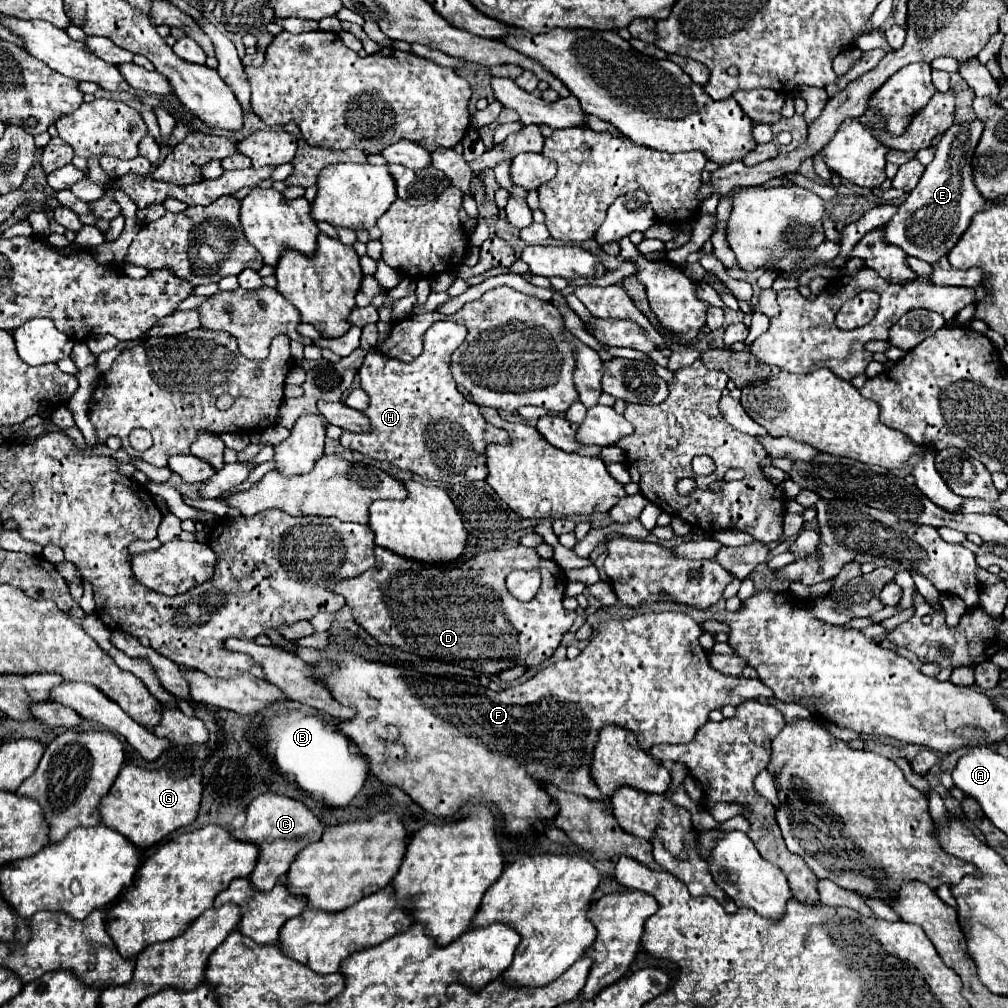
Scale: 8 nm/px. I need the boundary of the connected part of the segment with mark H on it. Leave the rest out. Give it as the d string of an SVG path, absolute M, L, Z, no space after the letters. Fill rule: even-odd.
M438 321L424 335L422 355L410 363L388 361L388 357L380 357L380 353L370 351L358 371L362 389L370 397L368 409L362 411L370 419L370 431L366 431L366 433L344 431L340 437L340 443L344 447L356 449L368 457L374 457L380 461L392 461L396 467L412 471L424 479L446 481L450 485L484 479L488 473L486 461L484 461L484 447L488 443L508 443L510 437L504 429L488 423L484 419L484 415L480 413L480 407L476 403L468 401L456 389L456 383L450 377L450 369L448 369L450 355L464 339L466 339L464 325L450 323L450 321Z

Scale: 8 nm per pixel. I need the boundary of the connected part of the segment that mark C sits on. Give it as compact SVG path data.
M262 793L258 795L246 809L246 823L244 827L232 831L232 835L240 841L252 841L258 845L258 865L254 867L250 881L256 889L272 889L276 881L282 881L290 869L290 863L306 845L318 841L322 837L324 825L322 821L302 803L284 795L276 793Z

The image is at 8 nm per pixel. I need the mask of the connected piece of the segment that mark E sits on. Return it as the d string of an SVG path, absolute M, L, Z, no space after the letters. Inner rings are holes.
M980 119L948 127L948 131L936 145L932 163L920 177L920 183L910 191L908 199L898 207L898 213L882 227L884 243L896 245L904 249L908 255L918 257L930 265L936 263L940 257L944 257L952 249L952 245L956 245L966 225L970 223L972 215L978 213L980 209L986 209L986 201L972 185L972 169L970 169L970 161L978 145L978 139L982 135L982 129L984 123Z

